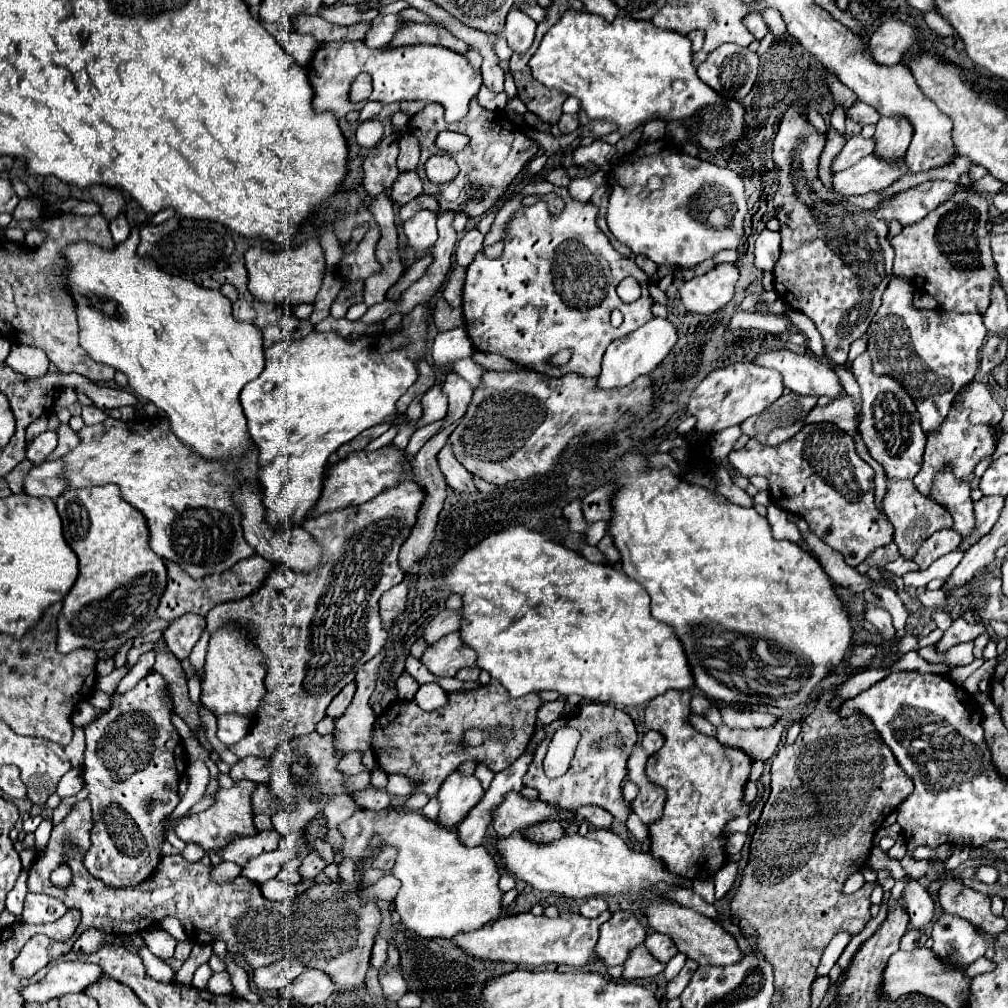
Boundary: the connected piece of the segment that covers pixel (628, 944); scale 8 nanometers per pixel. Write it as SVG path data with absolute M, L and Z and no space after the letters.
M617 911L613 917L601 925L601 935L597 941L597 955L605 965L623 965L633 947L645 943L647 929L633 911Z

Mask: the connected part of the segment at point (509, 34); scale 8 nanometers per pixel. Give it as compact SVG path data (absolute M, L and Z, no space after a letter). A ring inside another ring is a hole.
M513 7L509 11L509 17L507 17L507 23L505 23L505 31L503 31L509 47L513 51L517 51L517 53L525 53L533 43L535 27L537 27L537 23L529 15L525 15L523 11Z

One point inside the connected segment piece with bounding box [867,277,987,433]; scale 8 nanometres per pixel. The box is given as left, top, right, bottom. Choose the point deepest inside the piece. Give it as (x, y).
(934, 353)

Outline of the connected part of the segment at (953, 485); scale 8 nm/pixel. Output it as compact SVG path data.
M945 471L945 473L937 475L931 497L937 503L947 507L947 511L955 519L953 529L961 537L969 537L969 533L973 533L975 517L973 517L973 501L971 501L969 481L965 481L965 479L959 481L949 471Z

